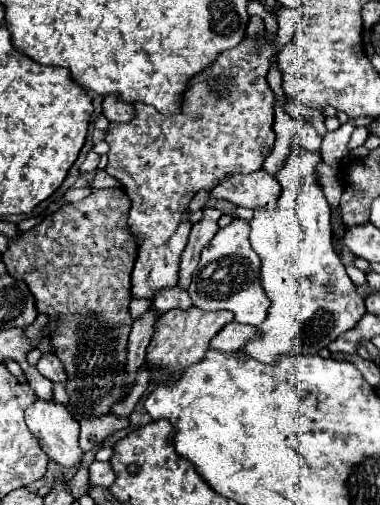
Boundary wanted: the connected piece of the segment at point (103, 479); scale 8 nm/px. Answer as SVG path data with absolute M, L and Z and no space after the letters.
M92 462L90 464L90 480L88 480L90 486L110 488L114 478L116 478L116 474L112 472L112 468L110 468L108 462Z

